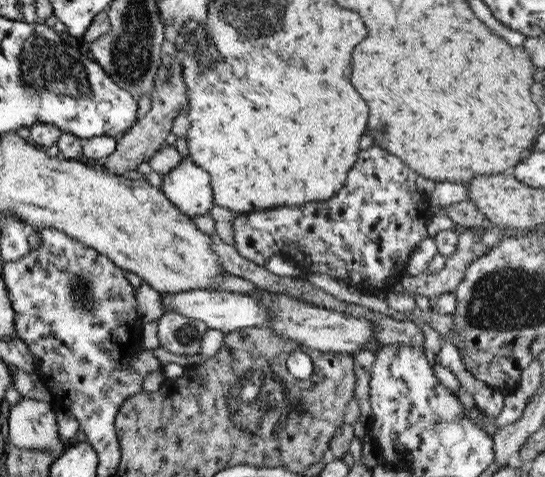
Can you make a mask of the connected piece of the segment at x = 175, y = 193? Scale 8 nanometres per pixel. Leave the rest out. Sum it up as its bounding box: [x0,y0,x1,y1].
[159,157,213,216]

